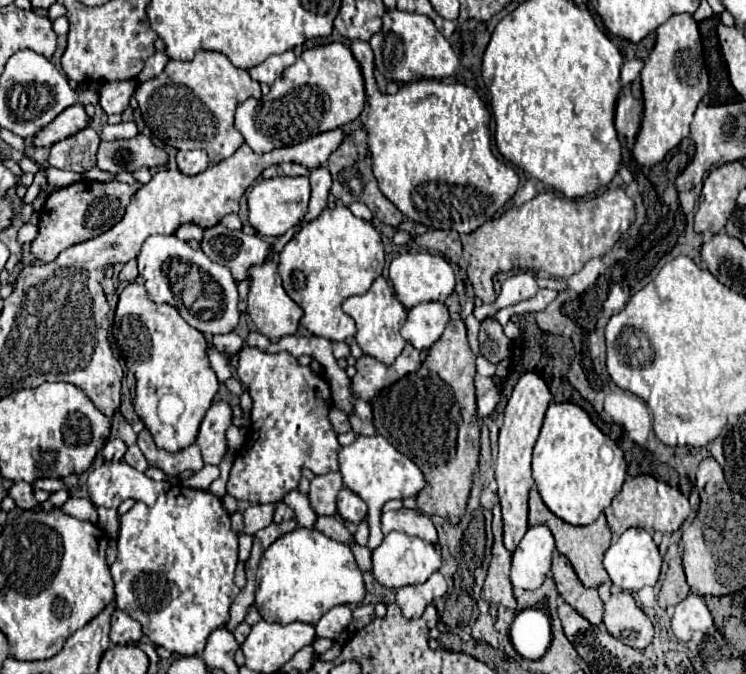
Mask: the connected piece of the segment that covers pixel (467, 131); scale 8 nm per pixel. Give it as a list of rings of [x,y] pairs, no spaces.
[[[353,41],[351,51],[361,67],[365,79],[365,93],[369,97],[367,117],[367,145],[373,159],[373,173],[379,181],[383,195],[411,221],[425,225],[427,229],[451,229],[461,235],[477,231],[483,223],[493,219],[497,211],[515,195],[519,177],[491,153],[491,115],[479,95],[461,83],[443,83],[437,79],[419,79],[401,89],[395,95],[383,93],[373,77],[373,53],[363,41]]]

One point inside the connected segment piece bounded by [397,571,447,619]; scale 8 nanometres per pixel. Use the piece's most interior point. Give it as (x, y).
(412, 599)

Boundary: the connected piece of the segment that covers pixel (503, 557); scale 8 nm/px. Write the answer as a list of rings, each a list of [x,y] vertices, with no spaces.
[[[499,505],[493,507],[493,549],[491,549],[491,563],[483,583],[481,599],[487,603],[503,605],[507,609],[515,609],[515,599],[511,593],[509,581],[509,567],[511,567],[511,553],[503,547],[503,523],[501,523],[501,509]]]

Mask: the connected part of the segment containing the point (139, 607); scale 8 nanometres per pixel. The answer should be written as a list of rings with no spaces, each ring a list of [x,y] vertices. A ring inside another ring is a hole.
[[[173,485],[167,493],[157,497],[157,503],[151,509],[137,501],[125,515],[121,515],[117,561],[111,565],[115,607],[139,621],[143,633],[169,653],[183,657],[201,655],[207,637],[215,629],[225,627],[229,609],[239,595],[239,587],[233,581],[237,567],[237,537],[239,535],[231,529],[231,515],[211,491]]]

